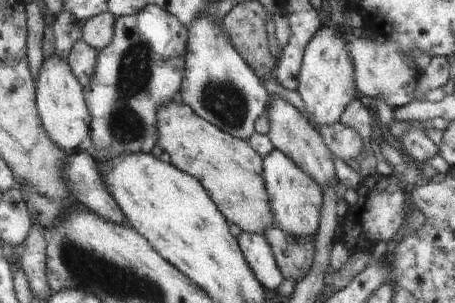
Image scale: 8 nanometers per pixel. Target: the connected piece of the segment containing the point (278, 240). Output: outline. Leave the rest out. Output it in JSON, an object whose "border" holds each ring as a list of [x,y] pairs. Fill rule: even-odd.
{"border":[[[275,227],[266,228],[262,235],[272,248],[276,265],[282,277],[298,284],[312,266],[314,258],[314,238],[292,238],[288,232]]]}

